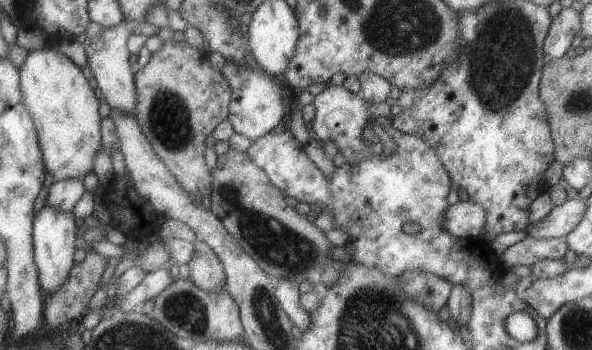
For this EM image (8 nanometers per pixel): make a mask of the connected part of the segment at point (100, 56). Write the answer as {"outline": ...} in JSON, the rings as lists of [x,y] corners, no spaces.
{"outline":[[[123,20],[119,25],[105,29],[102,25],[89,22],[85,35],[84,47],[88,57],[88,65],[93,71],[93,75],[98,83],[98,94],[103,95],[106,103],[112,109],[119,109],[121,113],[135,116],[135,106],[137,105],[137,93],[134,79],[134,66],[129,62],[129,49],[127,39],[134,33],[141,35],[157,35],[159,27],[145,23],[135,23],[135,21]]]}

